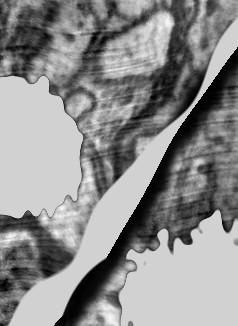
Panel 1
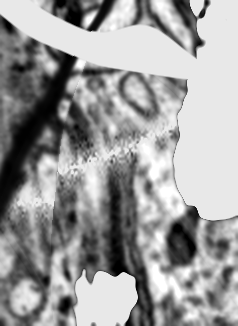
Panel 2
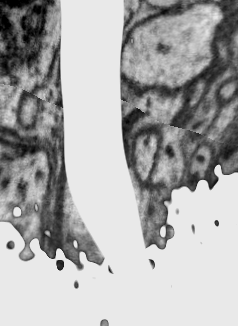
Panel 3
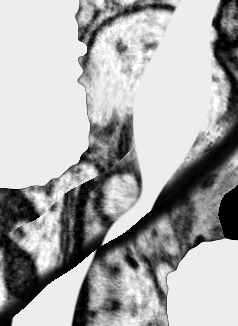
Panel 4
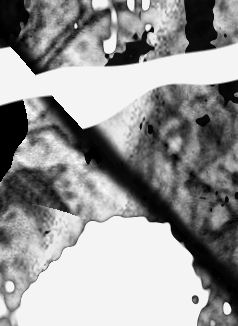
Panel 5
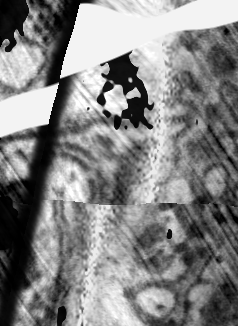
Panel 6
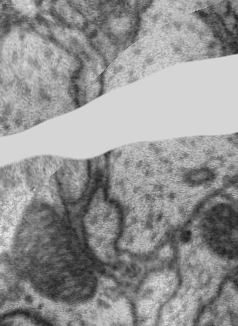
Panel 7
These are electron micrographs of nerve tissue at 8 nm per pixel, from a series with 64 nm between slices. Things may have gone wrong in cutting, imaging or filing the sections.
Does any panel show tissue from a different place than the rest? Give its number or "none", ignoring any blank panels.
7

